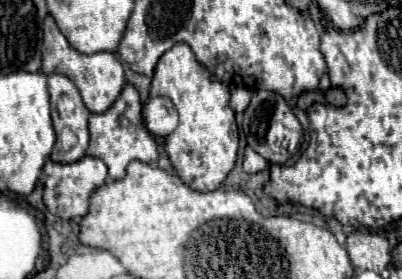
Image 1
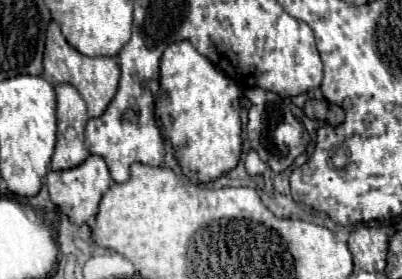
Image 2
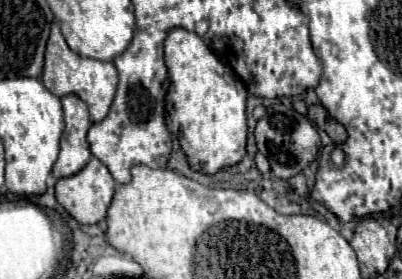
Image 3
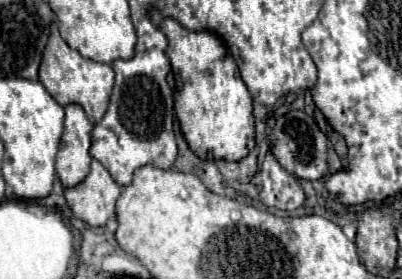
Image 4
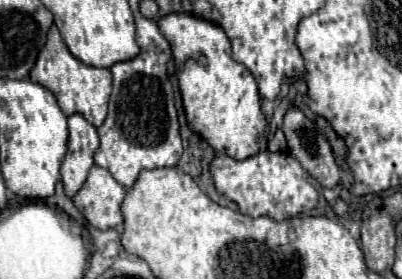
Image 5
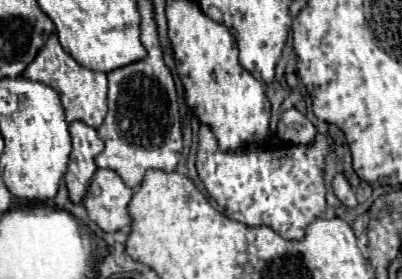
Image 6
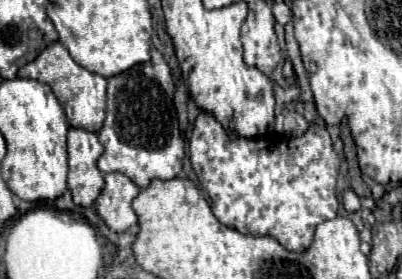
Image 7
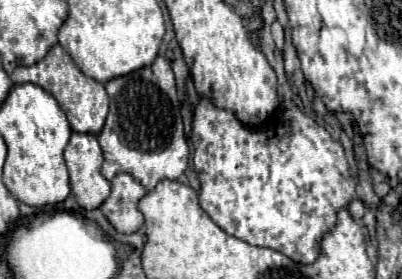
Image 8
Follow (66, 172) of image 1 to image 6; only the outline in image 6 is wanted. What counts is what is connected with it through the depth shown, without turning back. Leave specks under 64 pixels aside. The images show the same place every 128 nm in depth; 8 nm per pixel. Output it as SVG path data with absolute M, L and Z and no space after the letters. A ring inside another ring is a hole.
M98 170L90 182L84 206L90 220L104 232L118 232L132 224L128 214L132 194L132 188L128 188L114 170Z

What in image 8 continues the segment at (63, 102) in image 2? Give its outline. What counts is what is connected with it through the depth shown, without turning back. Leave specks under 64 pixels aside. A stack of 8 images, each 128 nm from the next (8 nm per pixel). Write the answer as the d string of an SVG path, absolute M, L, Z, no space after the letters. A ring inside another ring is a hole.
M74 132L64 150L64 158L70 170L70 188L76 202L84 210L100 208L110 196L112 186L100 172L104 158L96 136Z

